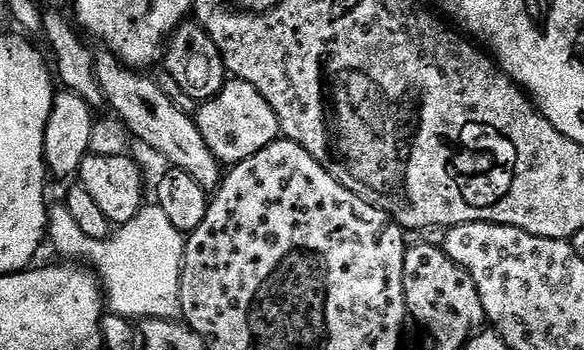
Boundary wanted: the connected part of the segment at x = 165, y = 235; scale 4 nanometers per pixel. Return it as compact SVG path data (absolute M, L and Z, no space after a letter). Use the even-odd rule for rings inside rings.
M64 205L51 206L48 211L48 239L63 255L63 260L77 261L93 271L104 292L104 303L111 315L122 315L131 321L149 321L151 319L177 320L182 313L180 305L180 277L186 248L186 235L168 221L164 209L157 205L143 206L132 221L121 224L109 239L87 237L76 225L72 213Z

